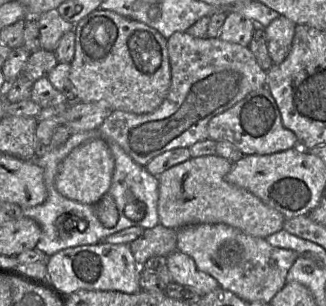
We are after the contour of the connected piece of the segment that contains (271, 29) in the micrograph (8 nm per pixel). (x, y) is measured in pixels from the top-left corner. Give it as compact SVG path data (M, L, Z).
M281 16L264 28L268 53L274 64L281 63L287 57L292 46L295 30L296 24Z

